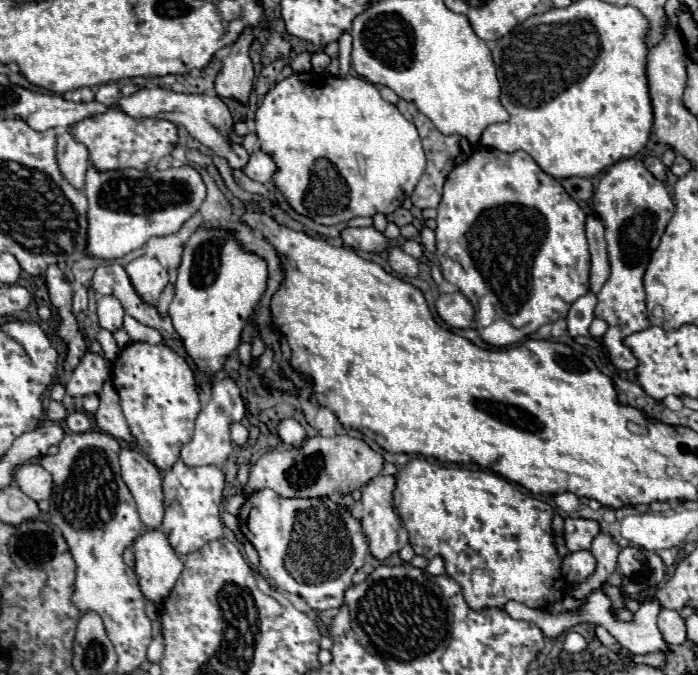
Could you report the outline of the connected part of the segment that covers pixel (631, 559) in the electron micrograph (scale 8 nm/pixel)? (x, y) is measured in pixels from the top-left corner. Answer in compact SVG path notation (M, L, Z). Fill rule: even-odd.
M628 546L620 550L618 570L624 578L622 590L628 596L638 596L642 592L654 590L664 580L666 574L666 566L662 558L638 546Z

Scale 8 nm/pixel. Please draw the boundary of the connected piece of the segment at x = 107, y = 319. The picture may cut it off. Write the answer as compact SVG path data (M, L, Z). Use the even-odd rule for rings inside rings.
M98 296L98 320L100 326L116 332L122 328L122 316L124 316L124 308L120 304L120 300L116 296Z

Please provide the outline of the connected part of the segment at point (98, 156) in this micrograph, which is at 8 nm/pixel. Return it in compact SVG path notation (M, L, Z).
M108 110L106 114L86 118L74 126L74 138L82 142L90 152L90 162L98 170L122 170L122 168L138 168L146 170L150 164L170 154L178 142L176 126L168 120L152 120L152 118L128 118L120 110Z

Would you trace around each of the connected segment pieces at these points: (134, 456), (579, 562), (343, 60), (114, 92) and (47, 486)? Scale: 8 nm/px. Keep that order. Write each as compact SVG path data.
M124 448L120 452L120 466L122 478L136 500L142 522L146 528L158 528L164 518L164 496L158 468L134 448Z
M588 550L570 552L562 560L562 572L570 584L584 582L594 570L596 570L596 560L592 558L592 552L588 552Z
M342 34L342 38L340 38L340 56L338 56L340 58L340 72L338 72L340 78L348 76L350 52L352 52L352 36L350 34Z
M104 84L104 86L100 86L98 92L96 92L96 100L98 100L100 104L106 104L106 106L112 106L114 102L118 102L120 96L122 96L122 94L120 94L120 90L118 90L116 84Z
M28 462L16 468L14 472L18 488L28 494L32 500L48 500L52 492L52 476L38 464L38 462Z

